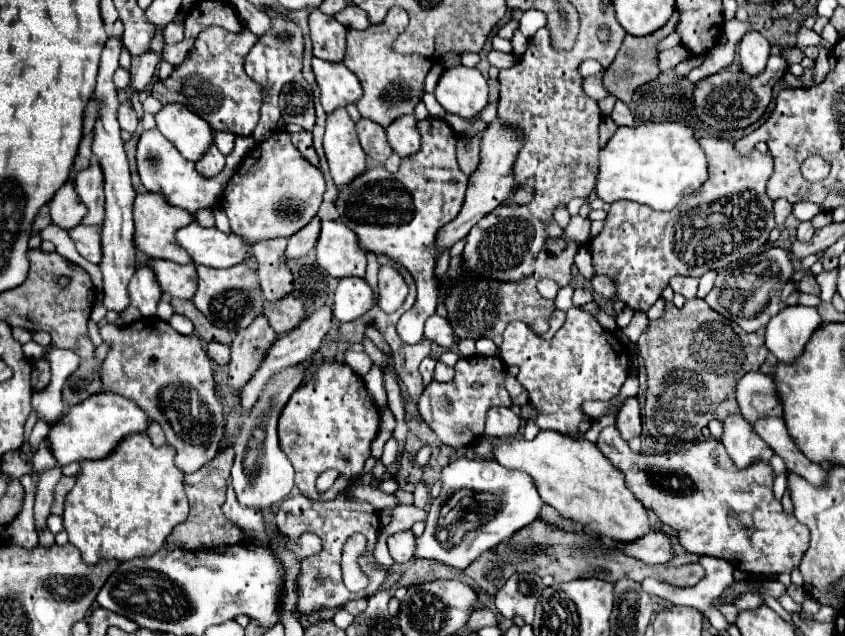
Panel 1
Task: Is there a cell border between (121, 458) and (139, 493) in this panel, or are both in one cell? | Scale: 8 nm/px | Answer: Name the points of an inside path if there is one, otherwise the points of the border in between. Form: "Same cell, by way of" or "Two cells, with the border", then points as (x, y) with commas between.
Same cell, by way of (124, 477)

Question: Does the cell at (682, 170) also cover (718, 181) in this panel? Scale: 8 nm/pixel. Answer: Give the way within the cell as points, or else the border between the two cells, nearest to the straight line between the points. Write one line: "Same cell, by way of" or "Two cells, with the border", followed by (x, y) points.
Two cells, with the border (682, 199), (702, 188), (703, 184), (708, 180), (710, 172), (709, 163), (702, 148)

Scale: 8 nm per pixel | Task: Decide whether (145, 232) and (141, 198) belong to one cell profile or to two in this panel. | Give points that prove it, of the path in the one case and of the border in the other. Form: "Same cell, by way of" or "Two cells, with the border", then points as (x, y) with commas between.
Same cell, by way of (146, 218)

